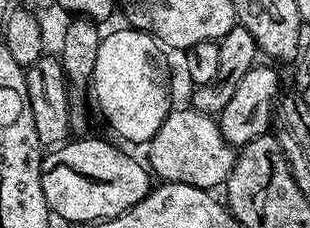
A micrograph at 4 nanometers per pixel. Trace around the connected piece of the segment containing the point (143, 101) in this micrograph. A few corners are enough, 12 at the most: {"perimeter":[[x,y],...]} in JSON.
{"perimeter":[[148,32],[100,40],[90,86],[109,126],[146,144],[172,109]]}

